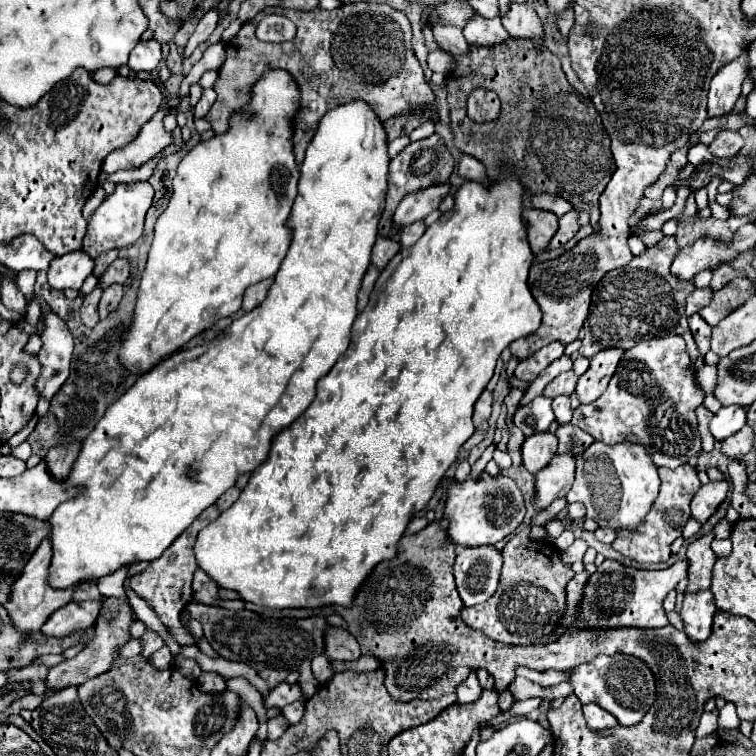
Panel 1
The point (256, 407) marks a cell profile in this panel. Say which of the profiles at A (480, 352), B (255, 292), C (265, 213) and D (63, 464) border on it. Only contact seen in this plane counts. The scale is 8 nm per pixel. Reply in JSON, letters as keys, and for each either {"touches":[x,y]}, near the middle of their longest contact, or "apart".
{"A":{"touches":[313,397]},"B":{"touches":[263,299]},"C":{"touches":[287,219]},"D":{"touches":[73,462]}}

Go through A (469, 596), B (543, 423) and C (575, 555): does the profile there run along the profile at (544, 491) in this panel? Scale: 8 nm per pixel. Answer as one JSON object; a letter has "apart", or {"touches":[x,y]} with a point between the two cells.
{"A":"apart","B":"apart","C":"apart"}

